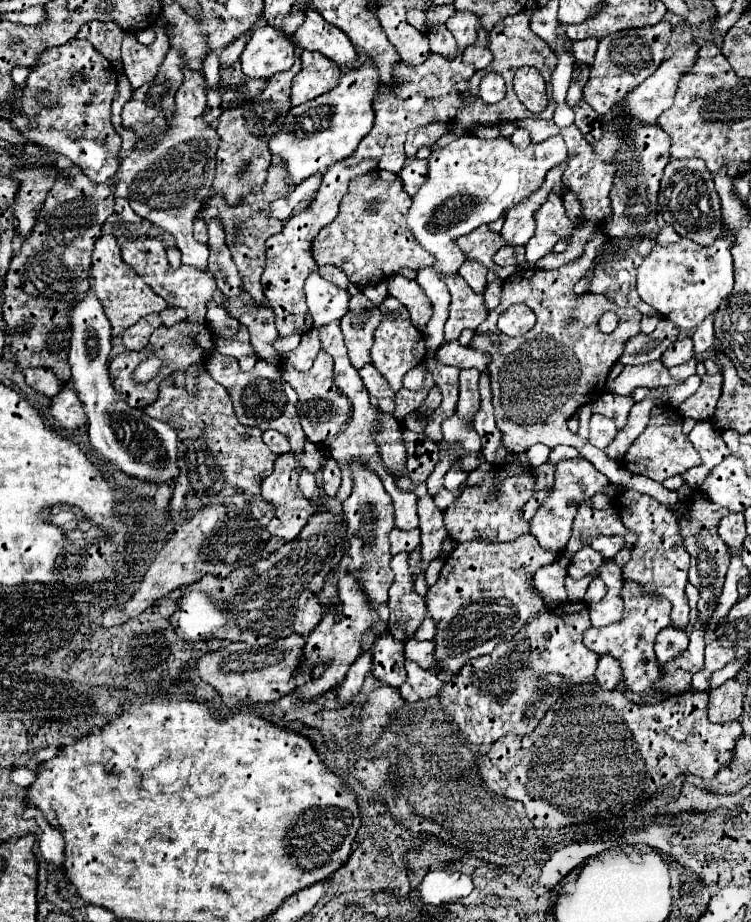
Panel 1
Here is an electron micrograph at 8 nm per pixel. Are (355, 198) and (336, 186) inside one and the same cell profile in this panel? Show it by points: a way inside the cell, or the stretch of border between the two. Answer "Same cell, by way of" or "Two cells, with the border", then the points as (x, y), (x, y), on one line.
Two cells, with the border (316, 238), (324, 226), (329, 226), (336, 219), (340, 202), (346, 195), (346, 192), (348, 192), (350, 180), (377, 169)

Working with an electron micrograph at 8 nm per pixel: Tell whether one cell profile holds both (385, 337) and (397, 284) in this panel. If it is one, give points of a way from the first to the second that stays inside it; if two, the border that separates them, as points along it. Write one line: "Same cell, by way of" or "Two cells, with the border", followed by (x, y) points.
Two cells, with the border (389, 295), (394, 296), (394, 298), (397, 298), (406, 306), (410, 313), (412, 324), (418, 330), (423, 331)

